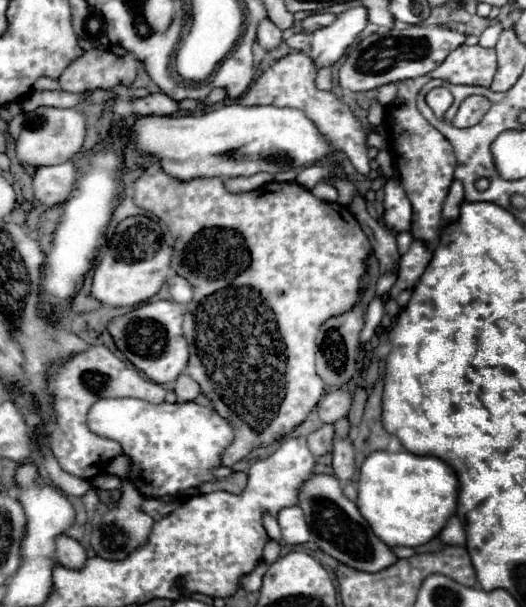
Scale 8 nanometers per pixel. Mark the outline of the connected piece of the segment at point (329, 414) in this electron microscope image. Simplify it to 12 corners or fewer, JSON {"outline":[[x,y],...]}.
{"outline":[[330,391],[316,405],[322,423],[348,415],[350,391]]}

